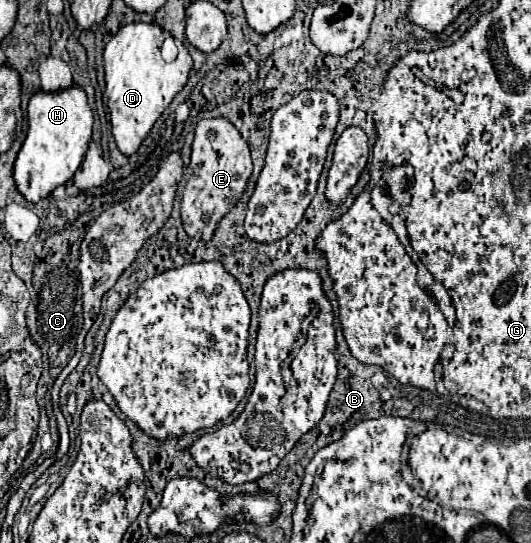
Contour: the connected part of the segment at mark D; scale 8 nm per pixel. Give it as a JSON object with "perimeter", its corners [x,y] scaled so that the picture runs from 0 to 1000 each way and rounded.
{"perimeter":[[[254,41],[228,48],[220,63],[198,85],[198,169],[202,169],[202,199],[209,210],[209,247],[220,262],[220,273],[247,287],[258,280],[296,217],[322,192],[326,177],[348,158],[363,110],[345,85],[333,77],[337,103],[326,114],[311,114],[303,107],[303,85],[315,70],[315,59],[296,44]]]}

